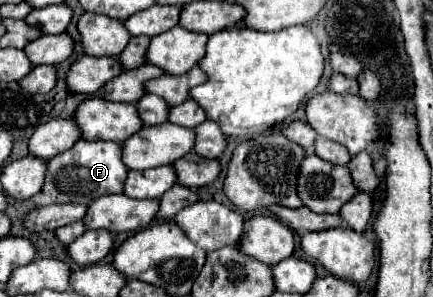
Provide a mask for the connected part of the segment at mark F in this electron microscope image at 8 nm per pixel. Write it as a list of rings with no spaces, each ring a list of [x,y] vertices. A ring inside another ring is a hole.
[[[77,141],[73,149],[59,153],[47,161],[45,181],[41,193],[47,193],[55,203],[89,205],[101,195],[121,193],[127,177],[127,167],[121,163],[121,145],[113,141]],[[77,159],[77,165],[75,165]]]

